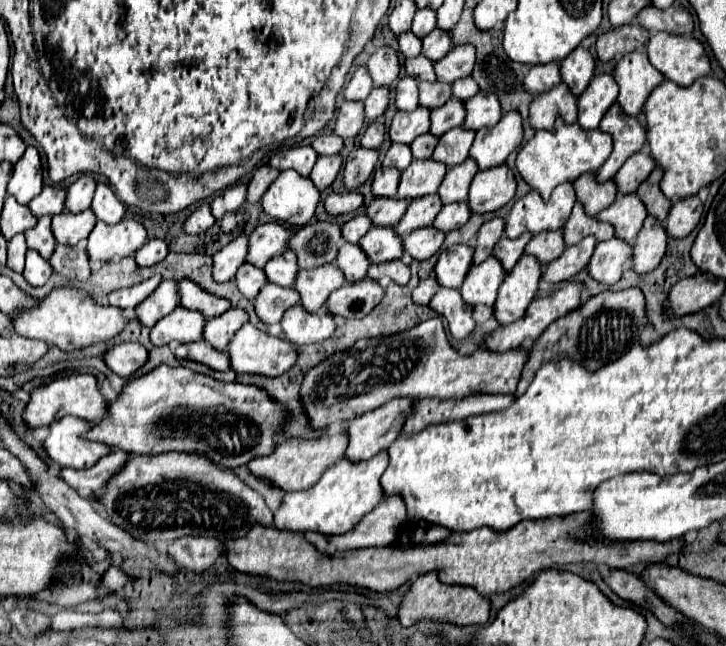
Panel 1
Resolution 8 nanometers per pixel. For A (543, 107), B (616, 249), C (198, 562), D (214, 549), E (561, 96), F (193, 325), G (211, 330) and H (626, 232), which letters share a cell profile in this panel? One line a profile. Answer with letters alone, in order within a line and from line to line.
A E
B
C D
F
G
H

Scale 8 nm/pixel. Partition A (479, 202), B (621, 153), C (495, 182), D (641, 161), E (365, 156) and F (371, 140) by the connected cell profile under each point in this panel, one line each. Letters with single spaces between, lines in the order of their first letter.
A C
B
D
E
F

